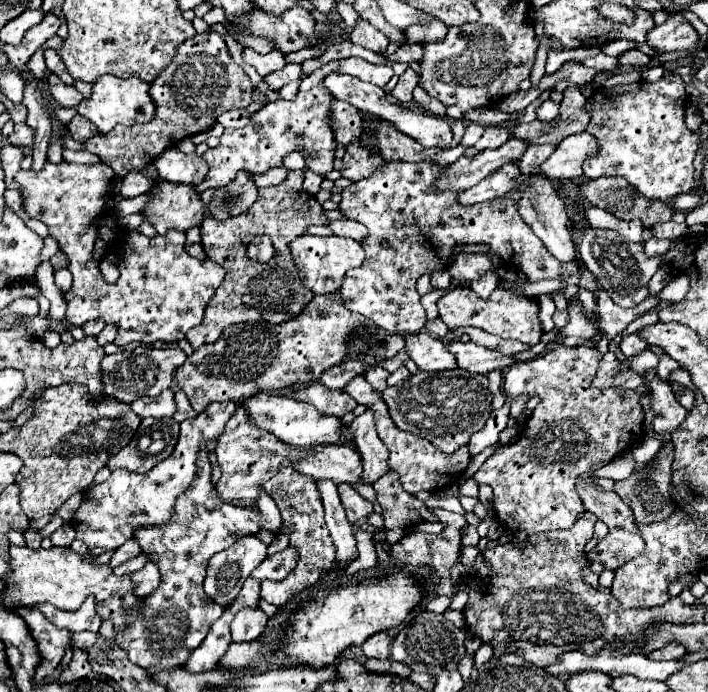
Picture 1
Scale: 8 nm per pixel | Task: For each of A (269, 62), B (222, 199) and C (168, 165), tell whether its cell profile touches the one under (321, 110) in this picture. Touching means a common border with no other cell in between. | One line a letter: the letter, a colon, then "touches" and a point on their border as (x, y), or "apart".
A: apart
B: touches (234, 177)
C: touches (206, 171)

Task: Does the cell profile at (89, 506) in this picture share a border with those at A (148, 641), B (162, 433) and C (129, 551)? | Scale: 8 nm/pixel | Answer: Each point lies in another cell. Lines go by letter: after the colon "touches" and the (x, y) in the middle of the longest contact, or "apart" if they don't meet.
A: touches (176, 499)
B: touches (156, 463)
C: touches (123, 543)

